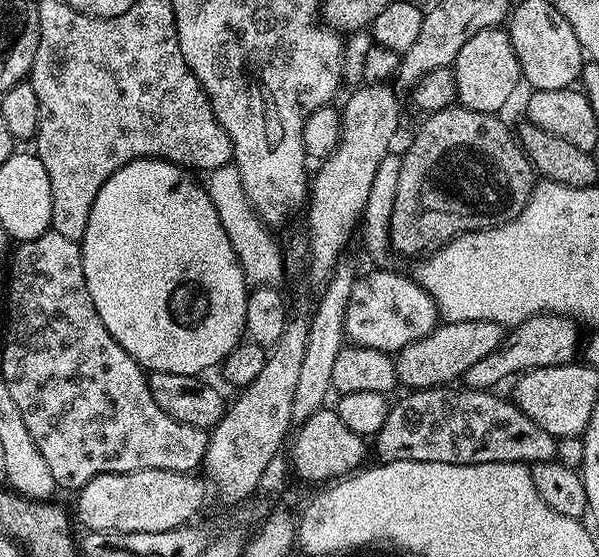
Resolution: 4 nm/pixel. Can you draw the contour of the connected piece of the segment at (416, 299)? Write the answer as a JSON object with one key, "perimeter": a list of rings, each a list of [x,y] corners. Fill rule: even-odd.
{"perimeter":[[[371,271],[368,275],[360,274],[356,278],[353,285],[353,291],[349,293],[349,305],[345,309],[345,325],[343,326],[344,336],[356,347],[368,347],[369,349],[377,349],[388,353],[398,353],[401,349],[405,349],[405,345],[413,345],[413,341],[421,341],[421,337],[430,334],[431,330],[440,322],[439,310],[435,307],[433,297],[429,297],[429,293],[425,288],[416,283],[410,274],[398,275],[395,271]]]}

